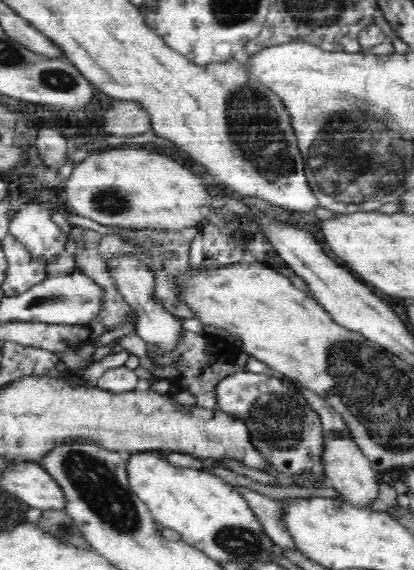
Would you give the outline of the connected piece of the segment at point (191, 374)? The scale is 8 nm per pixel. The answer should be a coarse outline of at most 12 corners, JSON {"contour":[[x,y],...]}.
{"contour":[[181,328],[171,348],[146,348],[157,368],[195,396],[193,407],[217,411],[223,379],[237,366],[232,338]]}

